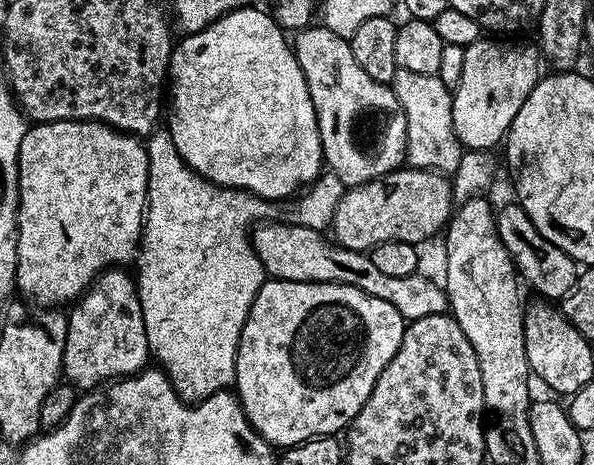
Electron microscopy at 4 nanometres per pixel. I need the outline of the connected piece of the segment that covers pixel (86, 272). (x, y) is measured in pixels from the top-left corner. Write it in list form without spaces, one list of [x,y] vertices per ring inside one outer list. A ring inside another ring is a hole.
[[[51,120],[38,122],[27,127],[24,138],[20,142],[20,154],[18,155],[18,222],[19,225],[46,224],[46,240],[18,241],[18,275],[16,288],[23,292],[27,301],[38,306],[54,306],[57,300],[75,299],[76,294],[83,291],[84,286],[91,283],[92,278],[97,277],[100,270],[115,267],[118,260],[126,260],[140,248],[140,221],[146,215],[146,150],[140,146],[137,139],[132,138],[129,132],[120,132],[110,127],[109,124],[97,122],[83,122],[81,120]]]

